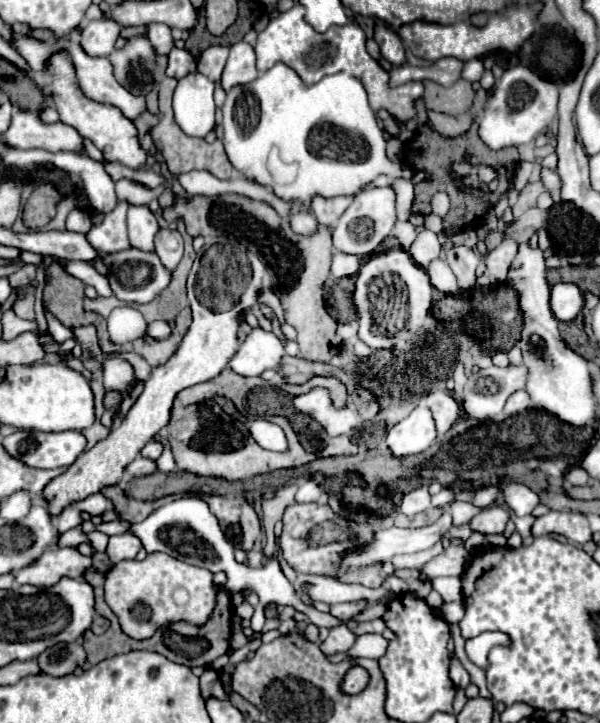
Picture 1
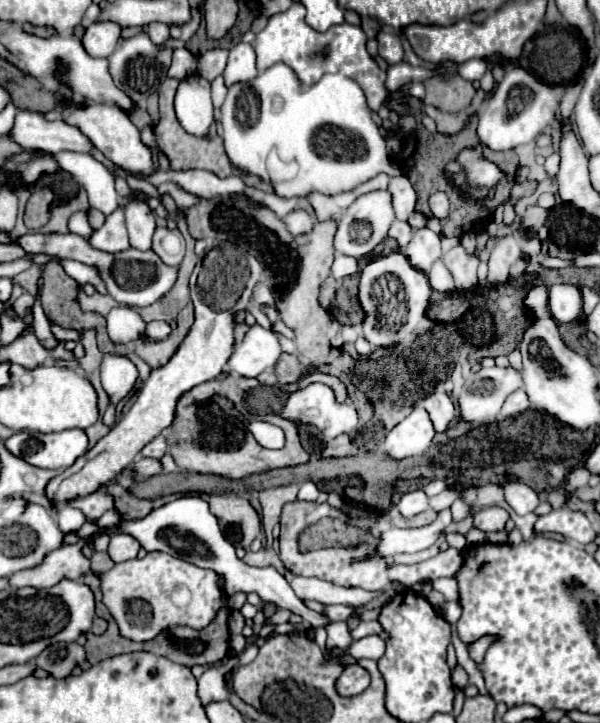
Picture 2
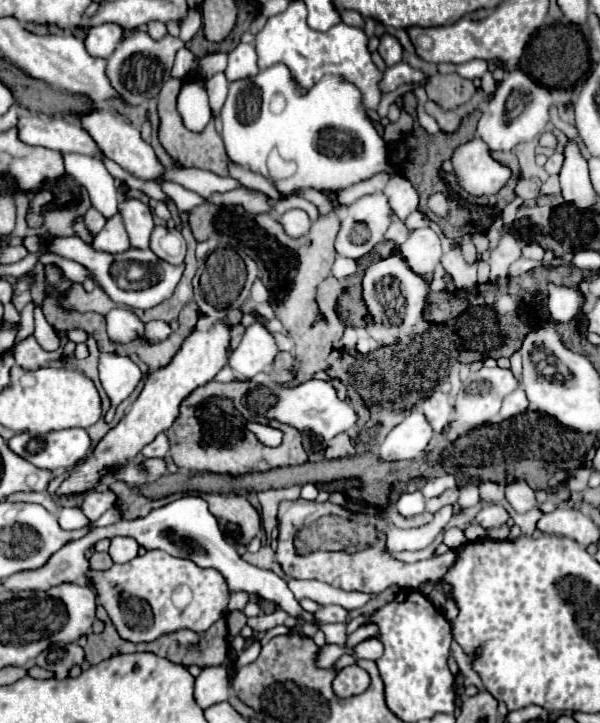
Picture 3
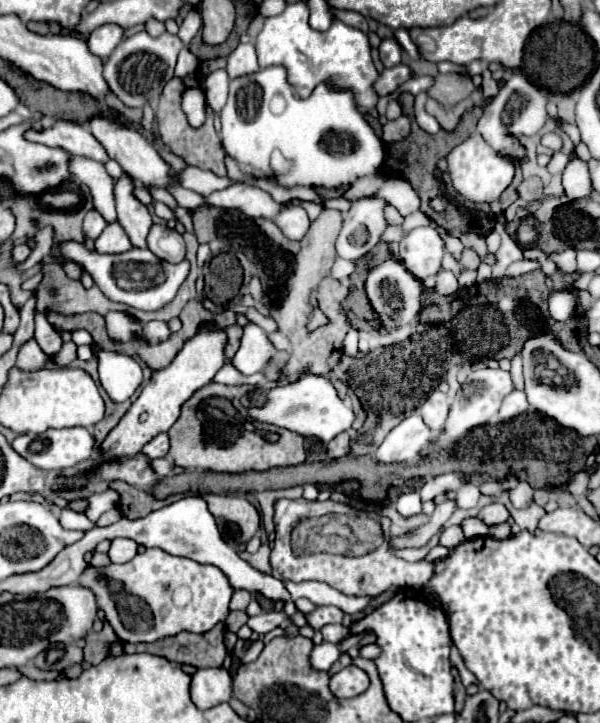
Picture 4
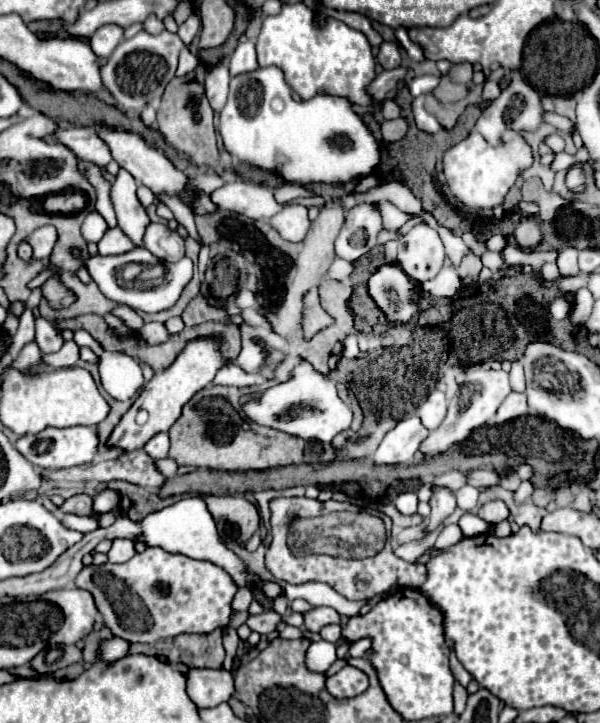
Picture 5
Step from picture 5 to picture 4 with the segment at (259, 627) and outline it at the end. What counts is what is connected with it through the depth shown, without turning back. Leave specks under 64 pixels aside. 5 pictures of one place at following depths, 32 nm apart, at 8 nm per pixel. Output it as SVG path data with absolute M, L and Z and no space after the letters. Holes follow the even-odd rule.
M262 612L257 616L249 617L247 625L258 634L268 634L276 626L280 626L280 622L284 620L286 620L284 612Z

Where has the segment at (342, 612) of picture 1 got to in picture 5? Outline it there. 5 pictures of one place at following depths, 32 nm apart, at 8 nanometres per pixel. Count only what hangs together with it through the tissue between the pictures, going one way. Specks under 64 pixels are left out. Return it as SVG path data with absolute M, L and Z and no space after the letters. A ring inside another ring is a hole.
M312 608L304 614L304 624L302 628L308 632L320 632L322 626L328 624L340 624L340 616L336 616L336 612L332 612L332 608Z

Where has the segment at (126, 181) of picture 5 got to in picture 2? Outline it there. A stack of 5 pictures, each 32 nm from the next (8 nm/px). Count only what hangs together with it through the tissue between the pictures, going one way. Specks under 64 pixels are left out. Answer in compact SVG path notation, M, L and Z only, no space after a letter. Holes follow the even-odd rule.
M130 200L124 206L126 228L130 236L130 246L138 250L148 250L152 246L152 232L156 230L154 214L146 202Z

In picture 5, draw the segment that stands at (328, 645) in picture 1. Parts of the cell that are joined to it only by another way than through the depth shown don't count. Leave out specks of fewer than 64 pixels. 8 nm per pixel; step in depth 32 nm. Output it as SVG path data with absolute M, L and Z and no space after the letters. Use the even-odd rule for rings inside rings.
M330 624L330 626L324 626L320 630L320 636L322 636L322 640L336 644L336 642L340 642L340 632L342 632L342 628L338 624Z

